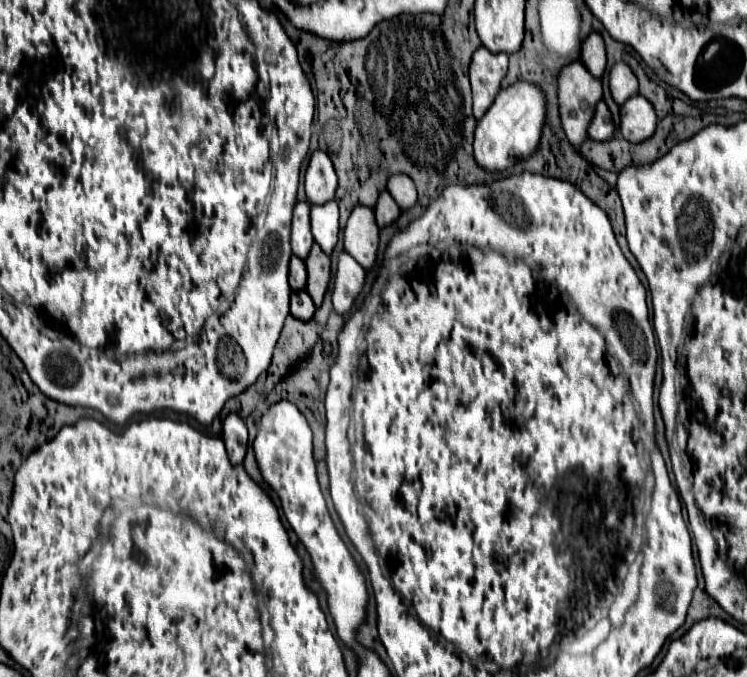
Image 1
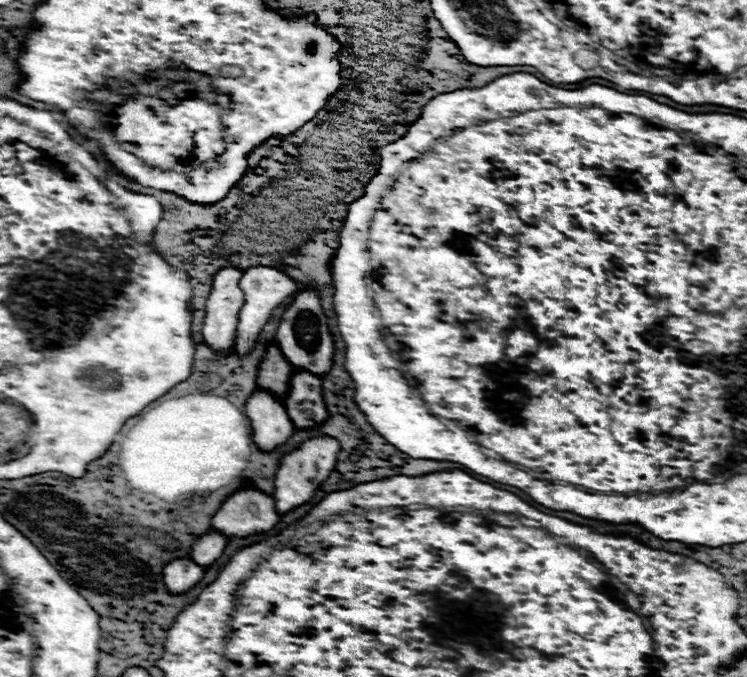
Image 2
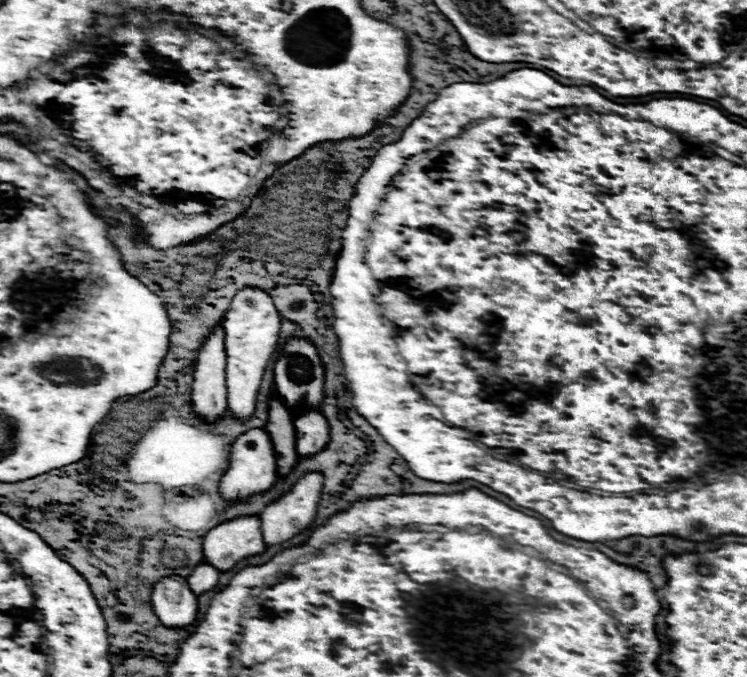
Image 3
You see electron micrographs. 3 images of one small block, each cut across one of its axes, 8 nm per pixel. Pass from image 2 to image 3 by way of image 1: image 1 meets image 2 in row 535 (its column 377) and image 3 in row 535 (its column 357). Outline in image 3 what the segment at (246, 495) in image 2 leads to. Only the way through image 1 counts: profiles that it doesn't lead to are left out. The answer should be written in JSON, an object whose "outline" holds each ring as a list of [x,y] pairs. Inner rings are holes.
{"outline":[[[256,516],[234,518],[212,528],[204,538],[204,562],[218,572],[232,570],[240,560],[264,552],[260,520]]]}

